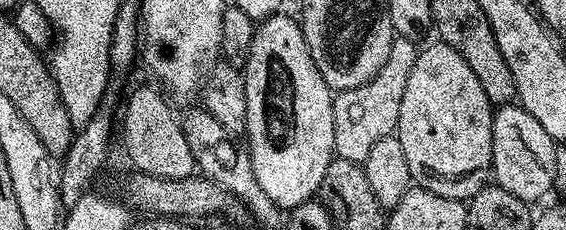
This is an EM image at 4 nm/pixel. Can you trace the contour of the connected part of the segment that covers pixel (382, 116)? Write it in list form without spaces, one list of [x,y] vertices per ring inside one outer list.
[[[396,36],[389,48],[389,60],[385,60],[381,72],[377,72],[373,80],[334,95],[333,144],[338,157],[362,164],[377,140],[385,140],[385,136],[396,133],[401,96],[405,96],[405,84],[409,81],[409,72],[413,72],[413,64],[417,64],[419,52],[420,47],[412,39]]]

